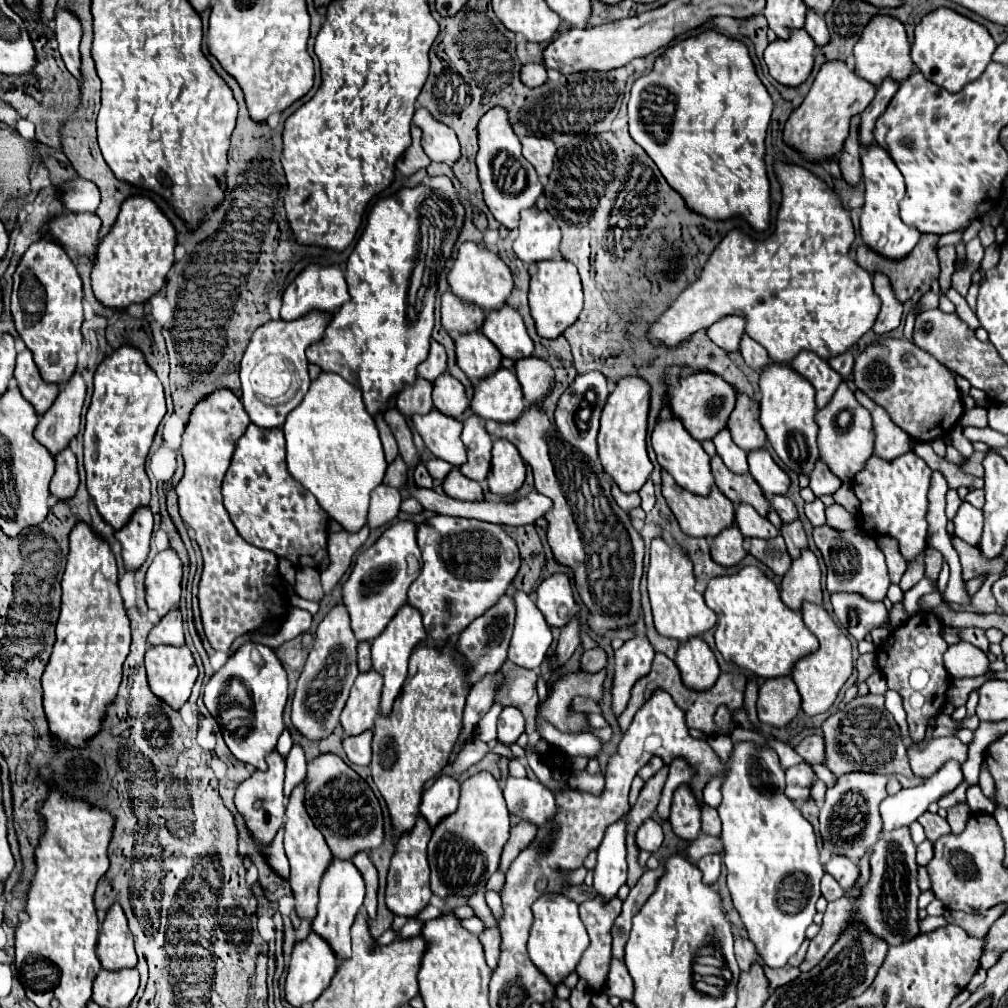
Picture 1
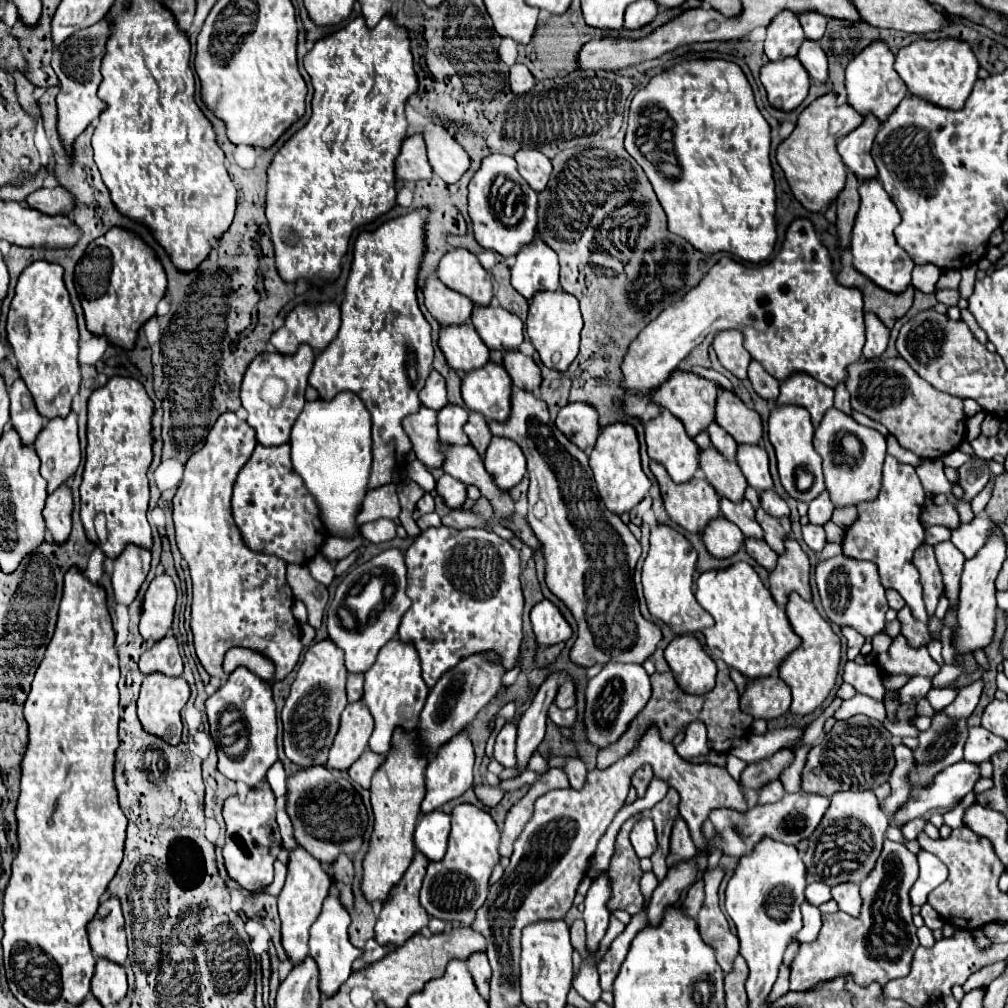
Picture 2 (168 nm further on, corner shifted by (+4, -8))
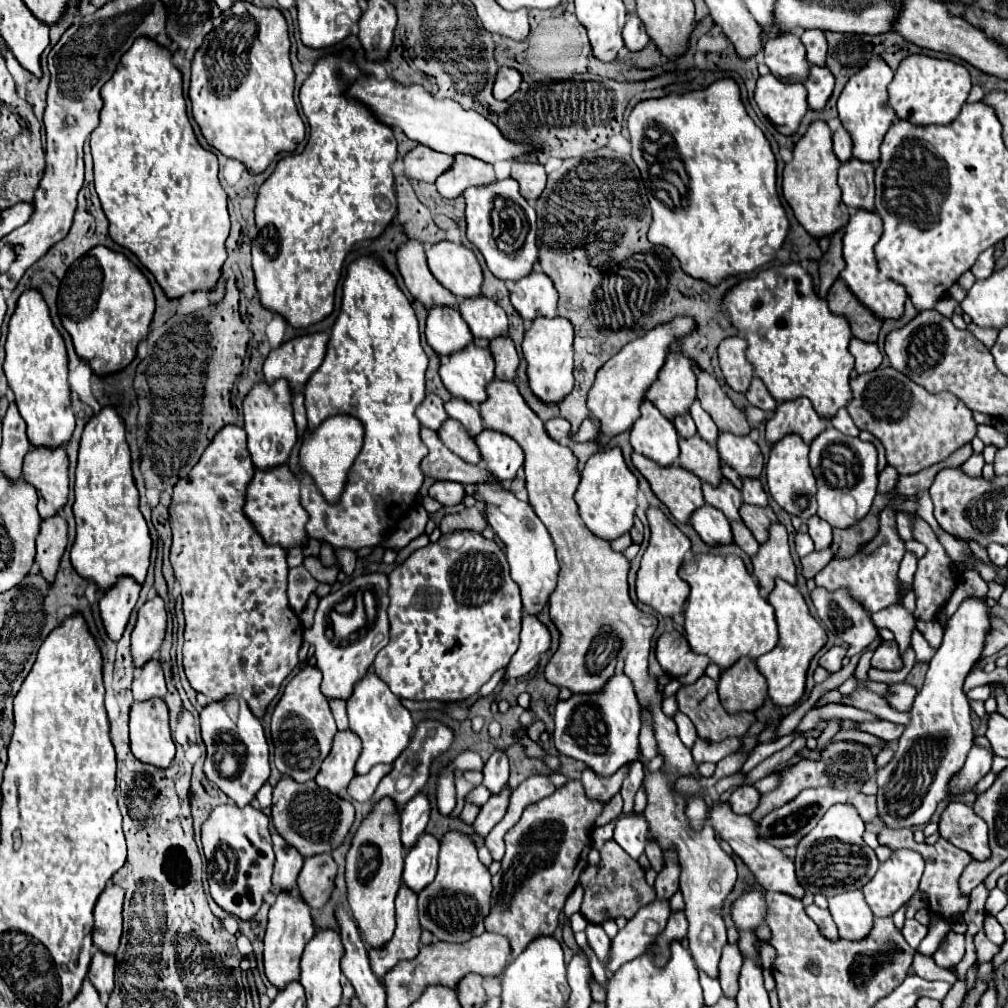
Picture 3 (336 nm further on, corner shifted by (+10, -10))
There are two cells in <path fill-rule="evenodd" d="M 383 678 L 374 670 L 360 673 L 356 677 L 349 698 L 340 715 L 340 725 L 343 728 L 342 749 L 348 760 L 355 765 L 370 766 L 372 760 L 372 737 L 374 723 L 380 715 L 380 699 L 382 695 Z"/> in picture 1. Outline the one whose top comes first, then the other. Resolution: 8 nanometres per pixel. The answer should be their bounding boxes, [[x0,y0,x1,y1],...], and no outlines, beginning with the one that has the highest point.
[[340,670,383,738],[342,730,374,766]]

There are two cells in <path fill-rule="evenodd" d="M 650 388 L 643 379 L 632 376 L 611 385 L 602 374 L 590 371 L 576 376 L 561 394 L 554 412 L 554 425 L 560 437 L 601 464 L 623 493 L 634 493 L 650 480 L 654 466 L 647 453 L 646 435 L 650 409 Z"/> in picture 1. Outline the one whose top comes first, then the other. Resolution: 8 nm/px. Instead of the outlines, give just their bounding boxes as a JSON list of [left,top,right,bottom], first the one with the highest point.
[[554,371,612,461],[598,376,654,493]]

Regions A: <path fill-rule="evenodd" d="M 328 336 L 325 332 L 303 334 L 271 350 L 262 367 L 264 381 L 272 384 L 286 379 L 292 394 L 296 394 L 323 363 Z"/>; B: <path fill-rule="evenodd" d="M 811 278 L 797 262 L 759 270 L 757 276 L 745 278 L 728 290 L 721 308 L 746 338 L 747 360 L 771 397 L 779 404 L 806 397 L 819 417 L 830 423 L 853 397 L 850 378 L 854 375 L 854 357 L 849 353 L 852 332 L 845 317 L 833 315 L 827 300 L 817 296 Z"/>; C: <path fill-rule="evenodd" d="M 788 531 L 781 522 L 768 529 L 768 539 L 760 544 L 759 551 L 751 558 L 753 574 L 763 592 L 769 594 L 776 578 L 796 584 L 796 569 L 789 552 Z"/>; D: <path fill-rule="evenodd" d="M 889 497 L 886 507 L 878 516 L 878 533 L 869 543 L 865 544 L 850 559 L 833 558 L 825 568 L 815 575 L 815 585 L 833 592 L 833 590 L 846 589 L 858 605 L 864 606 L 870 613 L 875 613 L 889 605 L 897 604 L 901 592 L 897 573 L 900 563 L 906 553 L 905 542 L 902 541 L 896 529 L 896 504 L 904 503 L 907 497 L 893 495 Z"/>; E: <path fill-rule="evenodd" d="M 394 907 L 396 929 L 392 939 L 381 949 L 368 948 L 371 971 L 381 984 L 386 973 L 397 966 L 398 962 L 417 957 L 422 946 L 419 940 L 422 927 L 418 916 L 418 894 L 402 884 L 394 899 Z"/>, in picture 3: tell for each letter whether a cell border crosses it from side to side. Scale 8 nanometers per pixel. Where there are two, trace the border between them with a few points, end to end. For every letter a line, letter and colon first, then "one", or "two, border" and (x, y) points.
A: one
B: one
C: one
D: one
E: one

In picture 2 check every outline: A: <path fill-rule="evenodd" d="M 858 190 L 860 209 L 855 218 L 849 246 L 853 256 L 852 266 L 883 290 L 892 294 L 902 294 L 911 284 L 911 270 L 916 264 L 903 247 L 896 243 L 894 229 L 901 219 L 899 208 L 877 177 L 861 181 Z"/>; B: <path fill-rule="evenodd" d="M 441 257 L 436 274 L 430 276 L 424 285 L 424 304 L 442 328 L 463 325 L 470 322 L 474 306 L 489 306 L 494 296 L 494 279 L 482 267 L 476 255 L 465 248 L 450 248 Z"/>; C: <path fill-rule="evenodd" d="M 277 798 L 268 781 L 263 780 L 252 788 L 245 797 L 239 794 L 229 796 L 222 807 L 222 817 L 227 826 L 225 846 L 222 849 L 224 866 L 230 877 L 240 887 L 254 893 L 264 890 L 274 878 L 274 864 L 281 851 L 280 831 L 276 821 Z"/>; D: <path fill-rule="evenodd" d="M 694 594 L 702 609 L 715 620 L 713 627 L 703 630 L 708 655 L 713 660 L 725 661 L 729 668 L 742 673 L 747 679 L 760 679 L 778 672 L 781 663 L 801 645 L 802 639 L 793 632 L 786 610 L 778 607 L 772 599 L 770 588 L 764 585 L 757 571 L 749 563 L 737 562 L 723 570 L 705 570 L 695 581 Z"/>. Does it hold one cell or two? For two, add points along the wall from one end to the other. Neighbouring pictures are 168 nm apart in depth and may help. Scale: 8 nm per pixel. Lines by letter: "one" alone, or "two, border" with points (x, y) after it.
A: one
B: two, border (435, 274), (452, 290), (464, 294), (474, 305)
C: one
D: one

